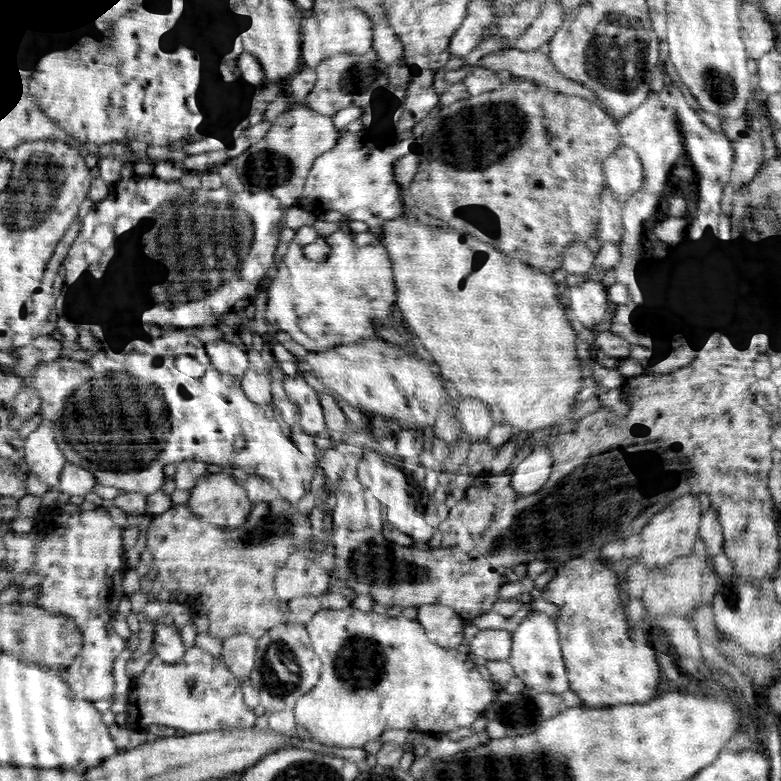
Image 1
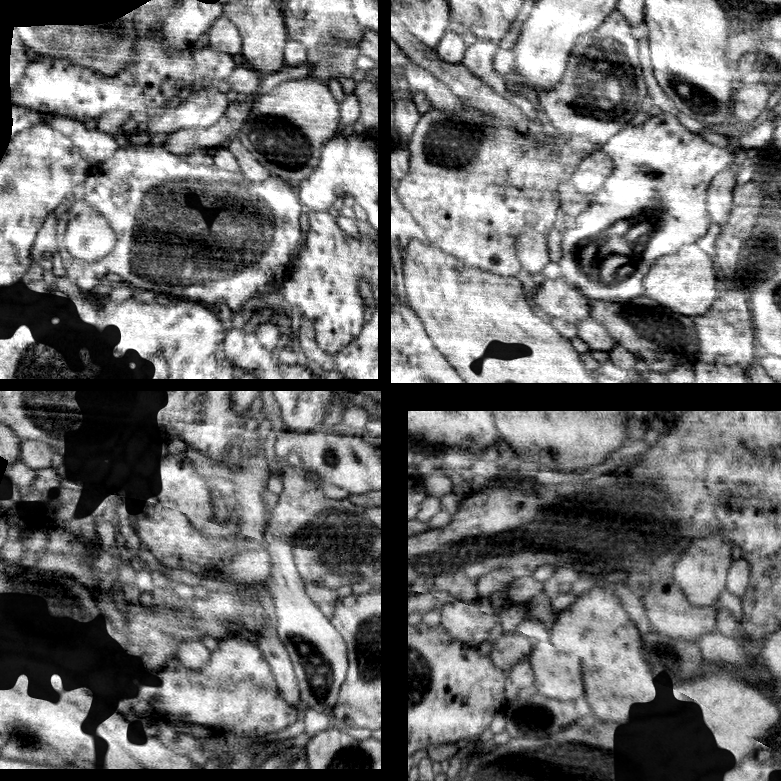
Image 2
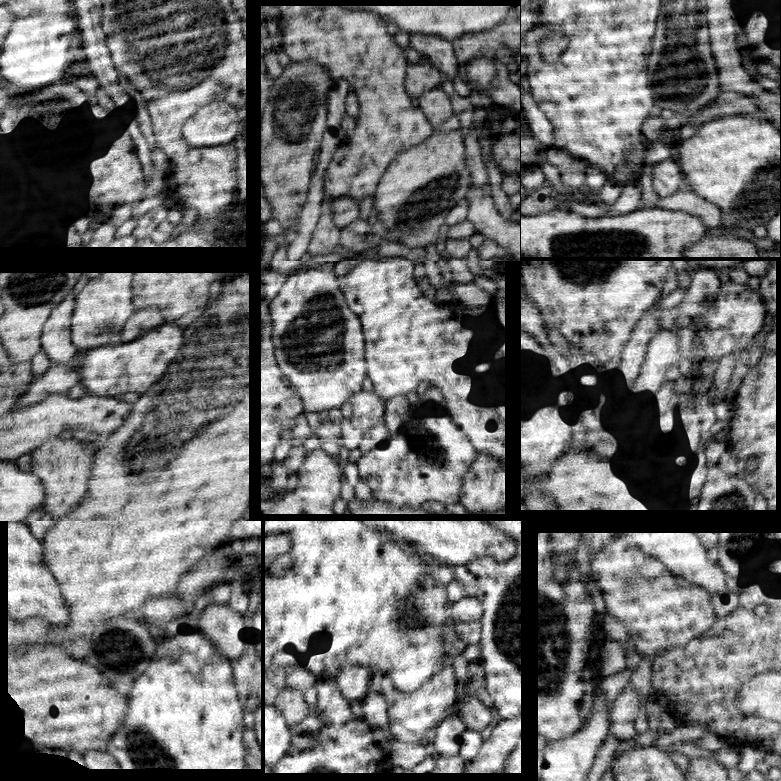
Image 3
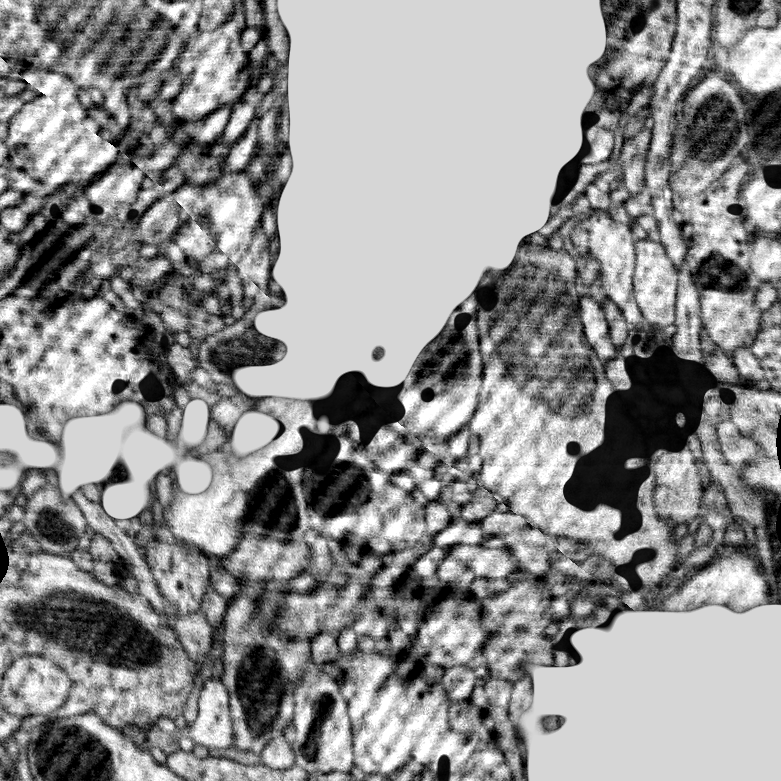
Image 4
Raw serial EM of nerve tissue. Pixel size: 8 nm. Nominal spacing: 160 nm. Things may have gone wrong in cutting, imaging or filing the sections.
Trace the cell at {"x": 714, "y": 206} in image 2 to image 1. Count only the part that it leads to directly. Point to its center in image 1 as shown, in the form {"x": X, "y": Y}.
{"x": 749, "y": 154}

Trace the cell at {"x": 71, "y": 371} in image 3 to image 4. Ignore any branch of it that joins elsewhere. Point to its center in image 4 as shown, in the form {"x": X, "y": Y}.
{"x": 614, "y": 246}

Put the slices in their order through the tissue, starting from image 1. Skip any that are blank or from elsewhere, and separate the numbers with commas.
1, 2, 4, 3

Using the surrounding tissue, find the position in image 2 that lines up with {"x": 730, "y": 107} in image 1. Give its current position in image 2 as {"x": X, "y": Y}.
{"x": 721, "y": 129}

